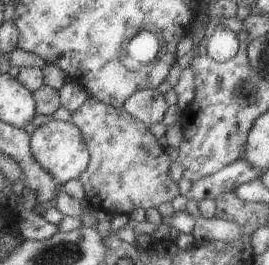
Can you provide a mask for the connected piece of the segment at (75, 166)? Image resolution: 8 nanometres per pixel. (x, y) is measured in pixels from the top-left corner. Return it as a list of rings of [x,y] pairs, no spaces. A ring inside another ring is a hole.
[[[48,121],[45,125],[36,127],[32,135],[29,136],[29,147],[31,157],[40,165],[58,185],[66,181],[78,178],[78,175],[86,169],[89,155],[82,141],[80,131],[70,122]]]

